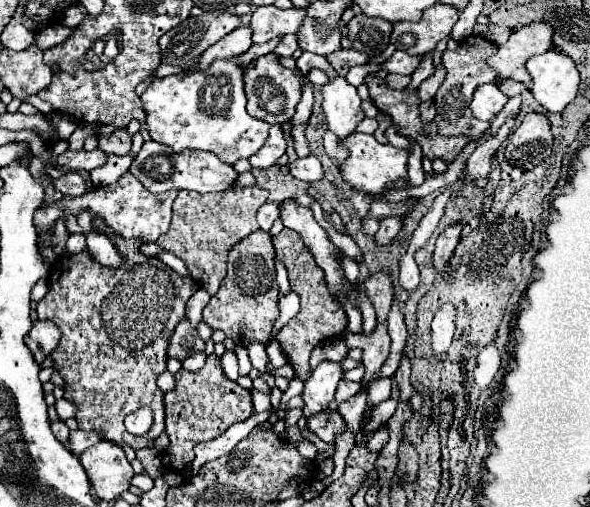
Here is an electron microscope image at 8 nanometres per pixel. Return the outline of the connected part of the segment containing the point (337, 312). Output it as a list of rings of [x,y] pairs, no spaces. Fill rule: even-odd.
[[[284,229],[272,237],[272,243],[276,249],[276,257],[286,265],[292,291],[298,293],[298,297],[300,297],[300,313],[296,317],[292,317],[280,329],[276,339],[282,345],[290,365],[296,369],[296,375],[300,379],[308,379],[308,375],[310,375],[308,359],[310,359],[312,349],[320,341],[342,333],[348,319],[346,319],[342,305],[336,305],[336,301],[332,301],[332,297],[328,297],[328,287],[324,285],[324,273],[320,273],[320,267],[316,265],[316,261],[312,261],[312,255],[308,253],[308,249],[304,249],[302,237],[292,229]]]

